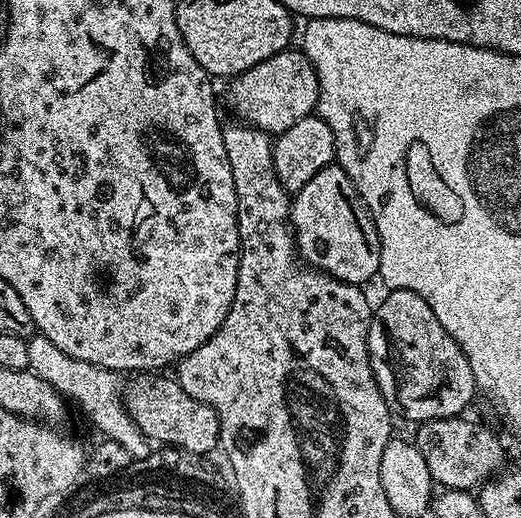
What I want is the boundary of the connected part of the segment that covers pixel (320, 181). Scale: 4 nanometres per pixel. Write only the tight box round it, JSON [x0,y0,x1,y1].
[289,162,382,285]

